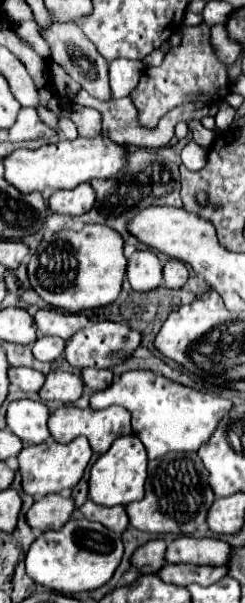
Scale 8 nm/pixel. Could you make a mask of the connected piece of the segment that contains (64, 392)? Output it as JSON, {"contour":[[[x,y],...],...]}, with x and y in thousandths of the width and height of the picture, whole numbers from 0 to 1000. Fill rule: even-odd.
{"contour":[[[208,615],[192,622],[184,638],[167,642],[159,655],[176,665],[257,665],[257,668],[306,668],[339,652],[339,632],[314,619],[265,619],[265,615]]]}

